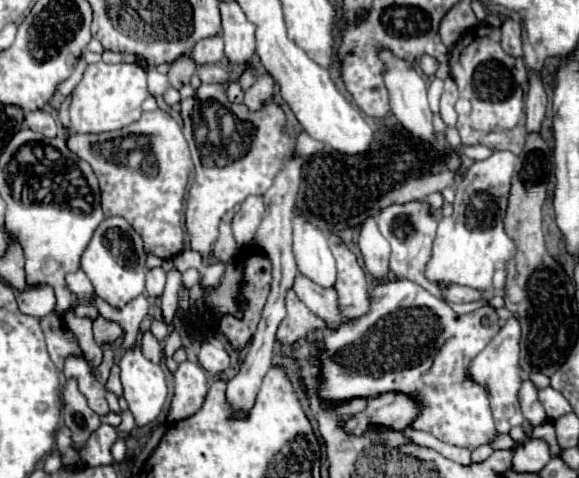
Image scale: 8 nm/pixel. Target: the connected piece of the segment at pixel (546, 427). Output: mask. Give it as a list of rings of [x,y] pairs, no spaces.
[[[545,421],[545,423],[537,425],[537,427],[533,427],[533,431],[531,431],[531,437],[545,439],[545,441],[549,443],[549,447],[551,447],[551,453],[553,453],[553,457],[557,457],[557,455],[561,453],[561,447],[557,445],[557,439],[555,439],[555,427],[553,427],[553,423],[551,423],[551,421]]]

